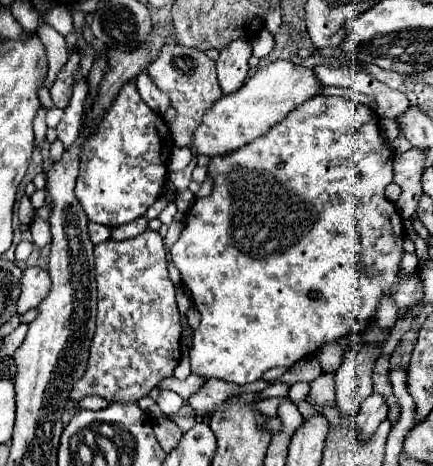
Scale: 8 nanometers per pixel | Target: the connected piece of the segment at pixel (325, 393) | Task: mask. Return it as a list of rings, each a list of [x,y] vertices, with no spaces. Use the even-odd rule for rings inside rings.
[[[327,372],[327,374],[321,374],[319,378],[315,378],[311,382],[311,394],[307,398],[307,402],[313,404],[313,408],[315,408],[315,412],[311,416],[325,414],[325,408],[333,406],[333,398],[335,398],[333,372]]]

